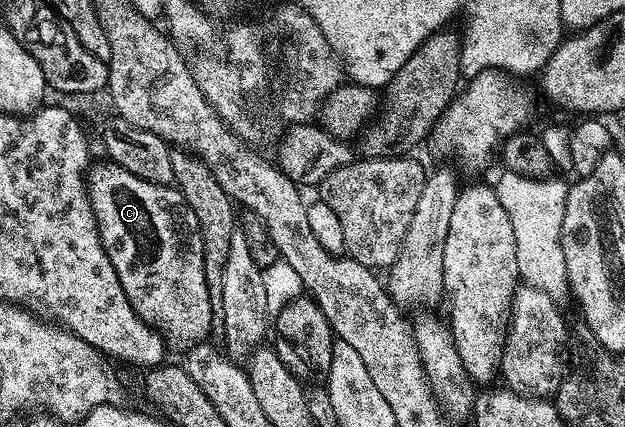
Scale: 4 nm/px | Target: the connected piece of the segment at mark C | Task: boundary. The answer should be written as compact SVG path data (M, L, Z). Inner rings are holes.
M91 165L88 171L90 203L104 252L108 252L108 260L112 260L112 268L116 268L116 276L134 311L164 338L179 342L182 348L203 341L212 330L212 304L204 276L204 240L196 216L173 185L157 186L122 166L105 165Z

